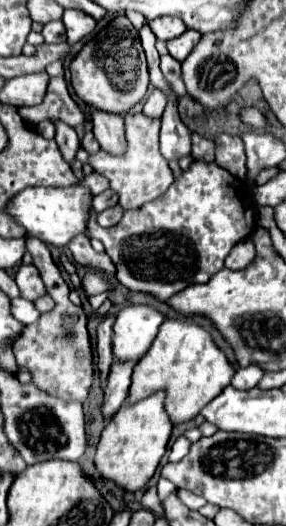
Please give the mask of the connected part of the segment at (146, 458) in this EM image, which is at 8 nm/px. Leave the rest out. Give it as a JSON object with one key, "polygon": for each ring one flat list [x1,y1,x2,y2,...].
{"polygon":[[154,393,152,397,136,405,124,403,120,411,104,427,100,443,96,447,94,465,100,477,116,483,128,493,142,489,154,477,160,459,166,453,170,431,172,431,172,423,164,411,164,393]]}

